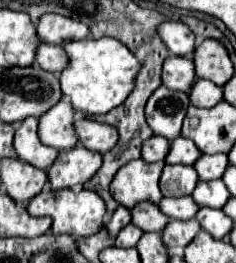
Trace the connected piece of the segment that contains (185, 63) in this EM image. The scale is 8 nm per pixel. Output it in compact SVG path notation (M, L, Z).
M168 57L162 65L162 85L174 91L188 91L196 73L192 57Z

